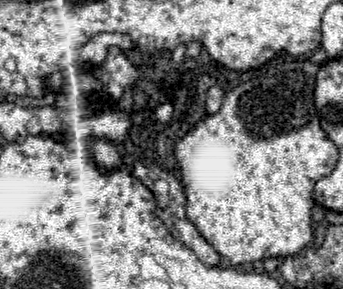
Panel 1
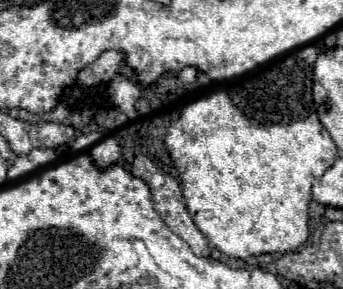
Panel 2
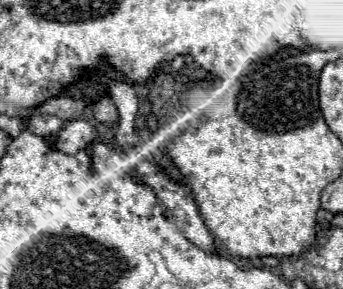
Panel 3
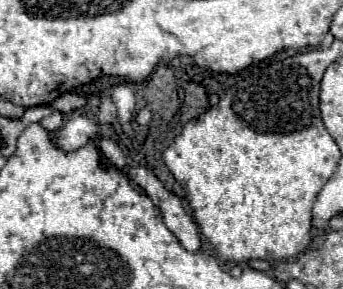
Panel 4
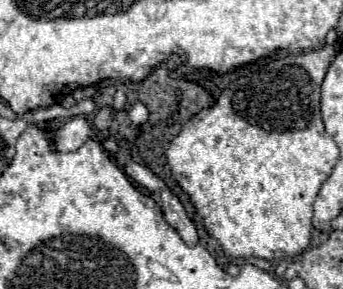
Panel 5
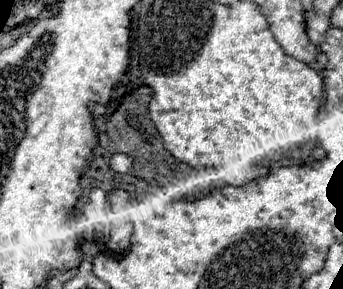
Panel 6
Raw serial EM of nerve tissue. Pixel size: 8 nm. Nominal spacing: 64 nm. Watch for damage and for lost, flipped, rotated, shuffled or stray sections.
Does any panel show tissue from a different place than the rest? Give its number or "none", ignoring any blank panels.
none

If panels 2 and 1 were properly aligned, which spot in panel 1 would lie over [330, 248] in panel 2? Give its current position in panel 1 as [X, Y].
[332, 251]

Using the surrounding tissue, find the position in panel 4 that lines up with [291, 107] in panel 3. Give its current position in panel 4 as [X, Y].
[290, 111]

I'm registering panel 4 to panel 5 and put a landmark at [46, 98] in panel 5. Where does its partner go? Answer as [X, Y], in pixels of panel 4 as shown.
[46, 98]

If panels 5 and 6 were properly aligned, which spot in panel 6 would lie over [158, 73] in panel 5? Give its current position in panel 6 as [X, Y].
[99, 122]

